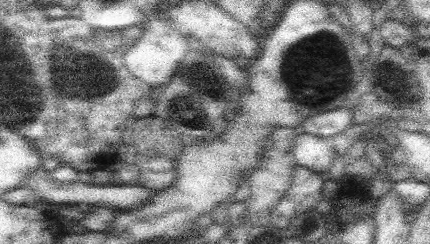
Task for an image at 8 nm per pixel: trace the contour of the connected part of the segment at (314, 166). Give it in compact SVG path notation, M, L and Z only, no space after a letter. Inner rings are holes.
M301 129L294 137L293 153L296 162L325 176L334 161L335 151L334 137L322 138L315 134L304 133Z

